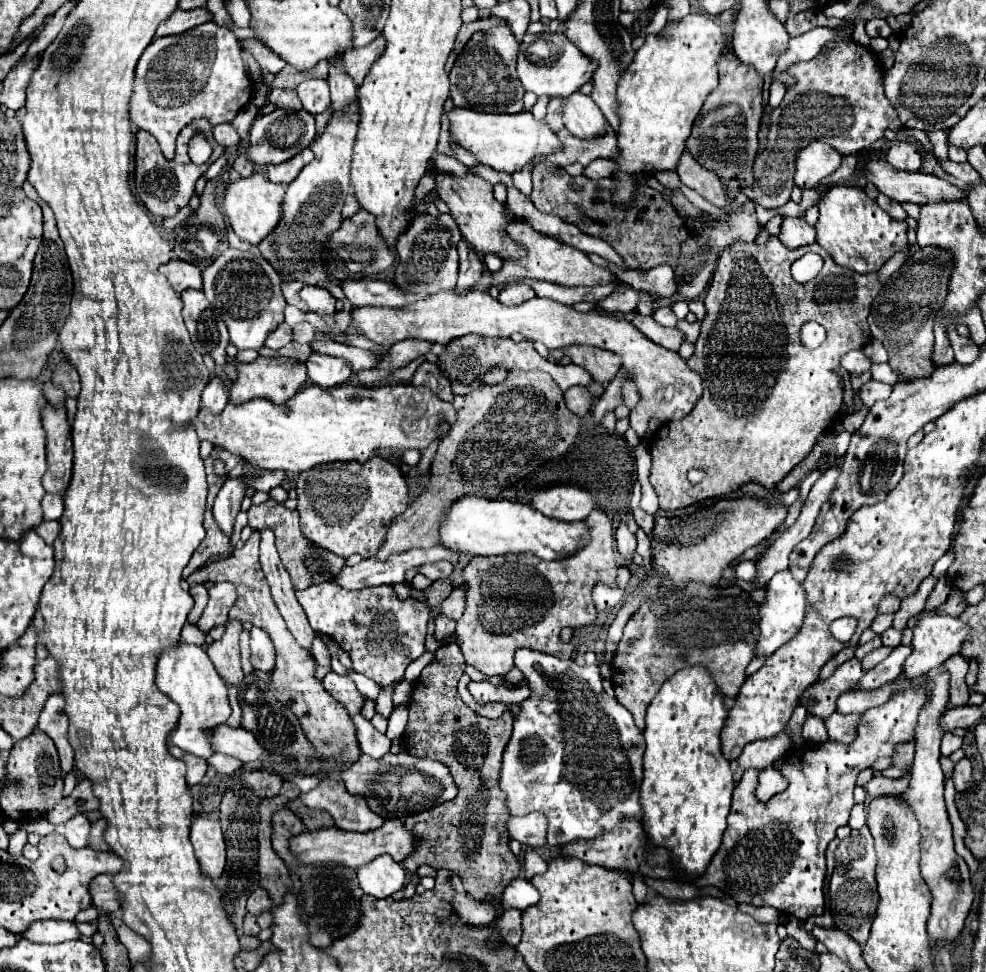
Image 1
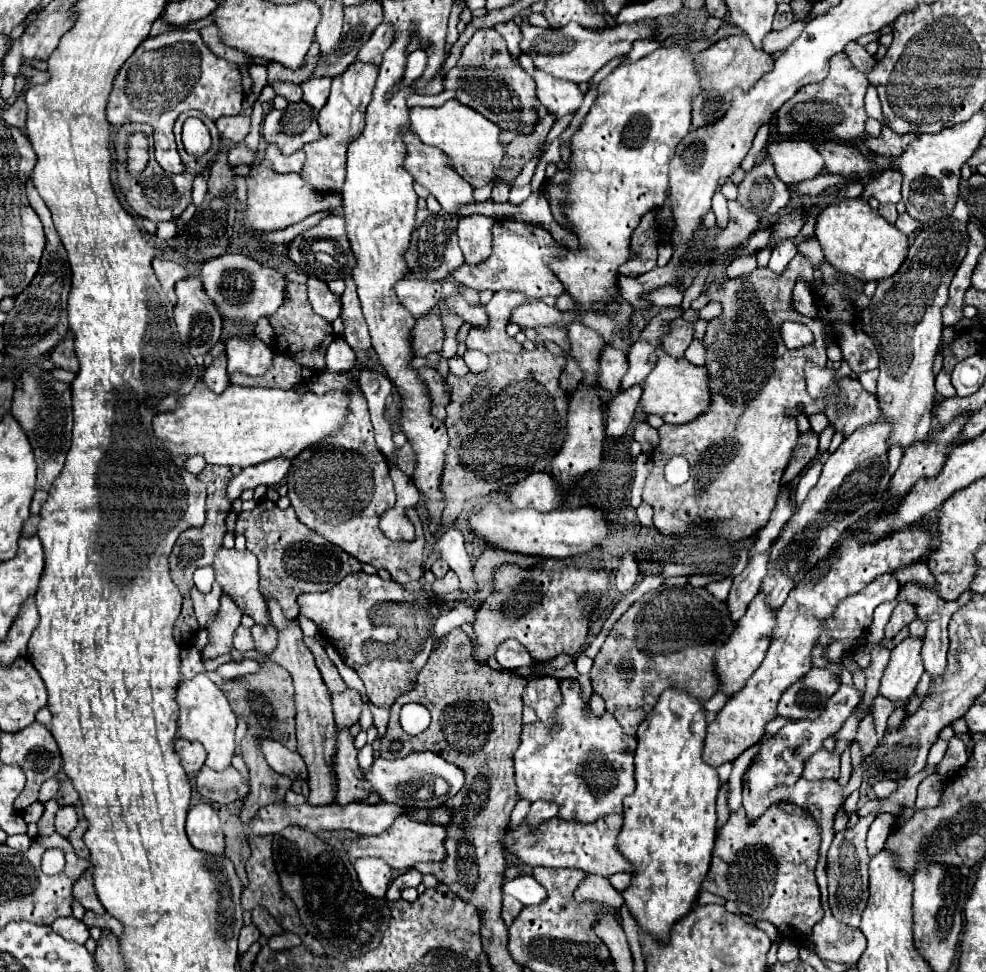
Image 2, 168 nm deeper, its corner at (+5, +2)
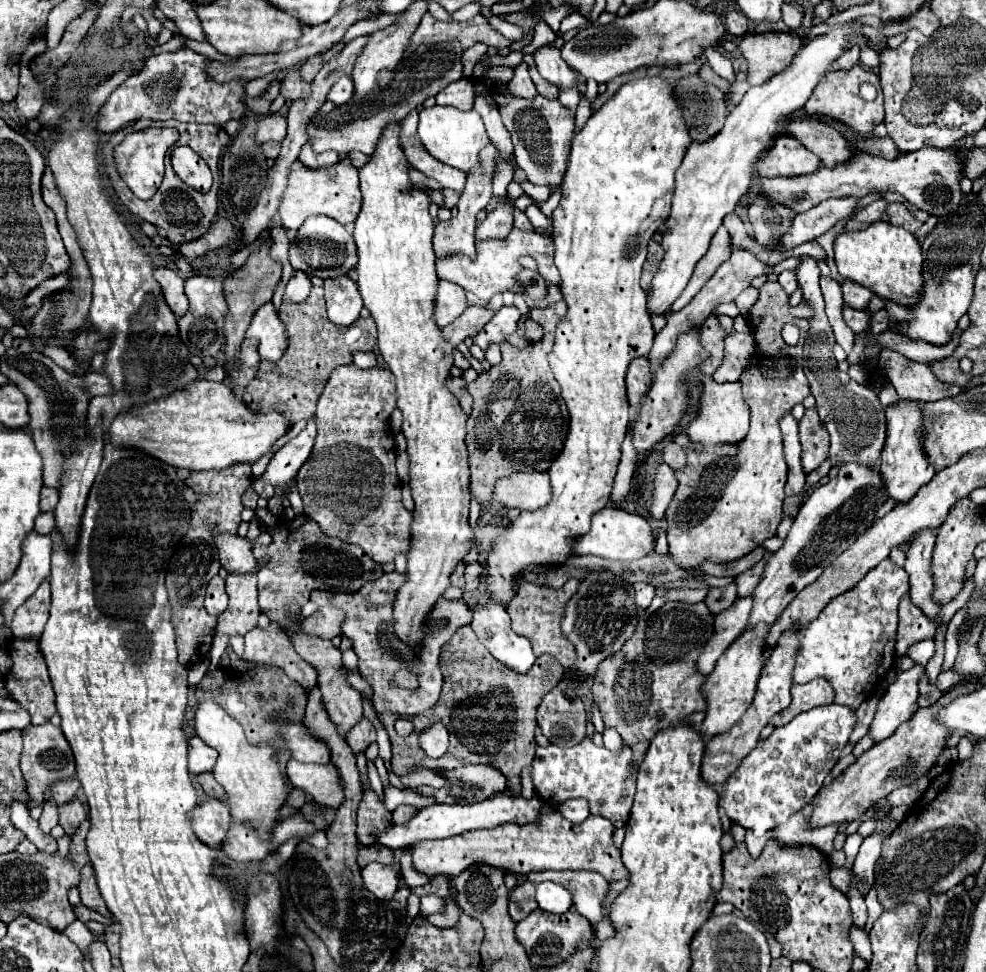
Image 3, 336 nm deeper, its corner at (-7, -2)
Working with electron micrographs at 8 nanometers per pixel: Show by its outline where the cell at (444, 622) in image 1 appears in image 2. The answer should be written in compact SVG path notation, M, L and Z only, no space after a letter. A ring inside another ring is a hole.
M319 372L317 376L313 376L313 380L309 380L307 388L317 394L323 396L325 392L331 390L341 390L349 394L349 406L347 406L347 418L345 424L341 426L341 432L335 432L333 436L327 436L323 440L319 440L317 444L305 448L297 458L291 460L291 468L289 474L285 478L285 484L289 488L289 500L291 506L295 508L299 520L303 524L307 524L309 528L313 528L317 534L329 538L333 544L341 546L345 552L349 552L351 556L355 556L361 564L371 564L377 570L385 568L391 572L391 578L405 584L411 580L419 580L423 574L423 564L425 564L425 528L423 528L423 520L419 516L419 512L415 508L407 508L405 514L411 520L411 524L415 526L415 540L413 542L393 542L387 536L383 536L383 532L379 530L379 516L387 510L395 506L395 492L393 492L393 482L389 478L389 466L385 456L379 452L379 448L375 446L375 438L373 438L373 426L369 420L369 410L367 410L367 400L361 392L361 388L357 386L357 382L353 380L353 376L349 372Z

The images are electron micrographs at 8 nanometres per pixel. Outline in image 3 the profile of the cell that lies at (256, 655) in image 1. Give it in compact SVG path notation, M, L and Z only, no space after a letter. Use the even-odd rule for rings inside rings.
M325 606L325 608L319 608L315 614L311 614L307 620L303 620L301 628L305 628L305 632L309 632L311 636L321 636L325 640L331 640L339 636L343 618L345 616L341 616L337 608Z

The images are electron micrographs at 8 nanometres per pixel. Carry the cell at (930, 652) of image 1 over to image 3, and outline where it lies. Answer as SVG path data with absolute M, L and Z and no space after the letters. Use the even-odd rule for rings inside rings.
M915 664L913 668L899 672L895 682L889 684L883 698L879 700L875 720L869 728L875 744L891 736L905 720L909 720L917 712L921 676L925 676L925 668Z

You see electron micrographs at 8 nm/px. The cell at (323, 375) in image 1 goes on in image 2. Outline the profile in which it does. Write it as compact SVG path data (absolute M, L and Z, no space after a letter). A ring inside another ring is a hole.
M335 338L327 348L327 372L349 372L357 364L355 352L345 344L343 338Z

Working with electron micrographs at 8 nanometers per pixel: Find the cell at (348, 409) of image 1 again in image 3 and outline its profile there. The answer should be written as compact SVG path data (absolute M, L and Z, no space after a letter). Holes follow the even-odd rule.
M197 380L189 384L187 390L177 390L167 398L161 398L157 402L145 404L143 408L133 408L131 412L119 414L109 432L111 442L115 446L135 446L143 452L171 464L177 468L189 468L189 470L211 470L211 468L229 468L233 464L253 464L261 456L269 454L271 448L291 430L291 424L281 412L253 412L241 396L235 394L227 384L223 382L209 382L209 380Z

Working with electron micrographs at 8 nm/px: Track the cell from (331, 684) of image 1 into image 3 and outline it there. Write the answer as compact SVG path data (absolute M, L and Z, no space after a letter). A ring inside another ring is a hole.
M363 716L349 732L347 732L347 744L355 754L367 750L367 746L375 742L375 728L373 724Z

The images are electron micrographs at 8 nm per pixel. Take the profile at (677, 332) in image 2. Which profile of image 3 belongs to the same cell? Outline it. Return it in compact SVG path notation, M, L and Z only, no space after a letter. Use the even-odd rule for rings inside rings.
M709 316L701 328L699 328L699 342L701 346L709 352L709 358L703 360L697 368L703 372L703 374L713 374L713 370L721 364L721 358L723 358L723 338L727 334L721 330L719 322L715 316Z

